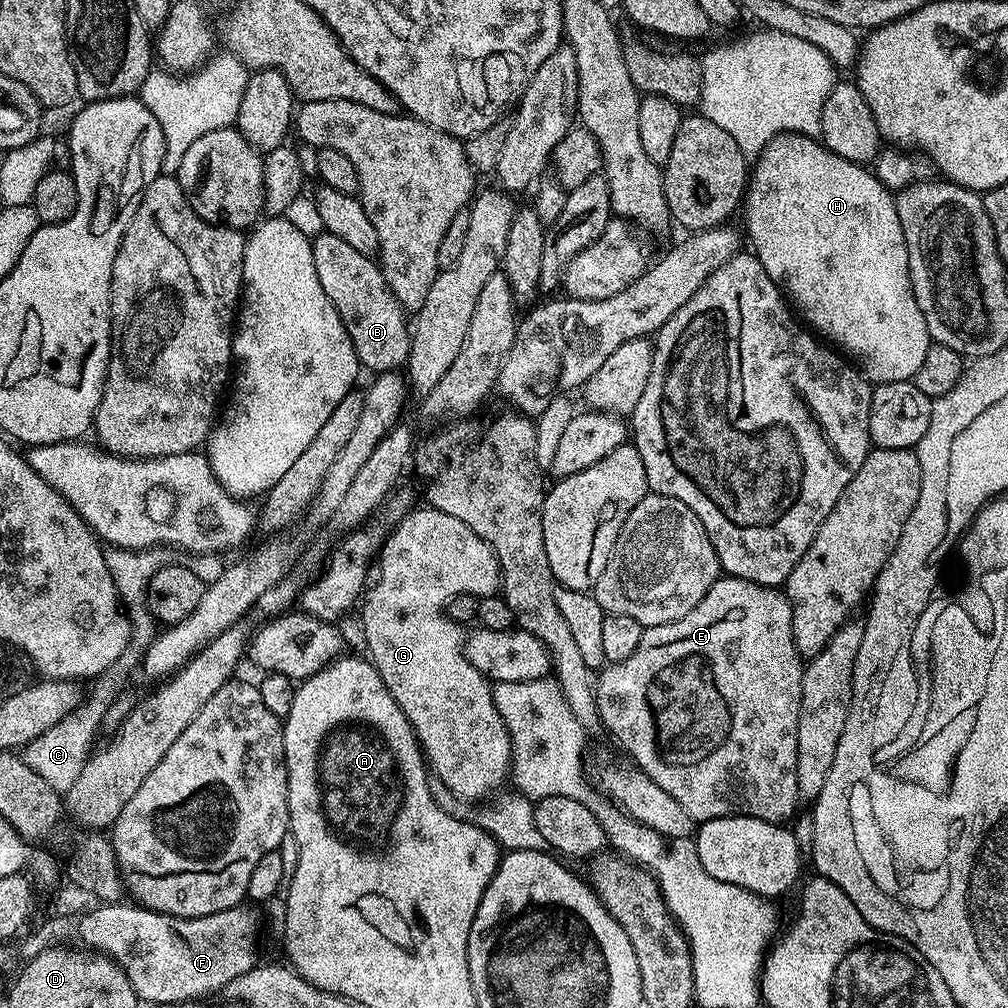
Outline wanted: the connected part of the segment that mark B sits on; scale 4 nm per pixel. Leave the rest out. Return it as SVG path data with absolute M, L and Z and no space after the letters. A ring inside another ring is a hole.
M326 231L311 237L311 241L318 282L322 282L326 298L330 298L334 310L338 310L361 365L372 374L391 372L407 365L410 330L406 324L404 326L402 310L391 293L382 290L385 282L377 261L372 256L363 256L350 242L342 242L342 238Z

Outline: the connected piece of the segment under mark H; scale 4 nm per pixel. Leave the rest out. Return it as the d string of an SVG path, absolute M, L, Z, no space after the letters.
M781 132L779 136L773 137L761 149L759 155L755 157L754 163L751 165L750 179L746 184L746 191L742 201L742 213L744 212L744 228L748 231L749 238L752 239L751 251L762 262L766 274L770 274L770 278L776 283L777 288L787 293L790 300L790 295L792 295L793 301L791 300L791 303L797 309L800 307L804 311L805 317L803 316L803 319L825 341L831 342L841 353L847 354L853 361L860 360L861 365L859 364L859 367L862 369L865 380L873 385L912 380L918 366L922 366L923 360L926 359L926 350L930 343L930 337L926 326L926 318L922 318L922 310L918 310L918 302L912 293L910 270L908 269L908 247L906 246L906 238L902 234L902 224L898 222L895 195L885 188L884 183L867 167L855 164L838 154L834 154L829 148L824 147L819 139L803 136L800 132Z

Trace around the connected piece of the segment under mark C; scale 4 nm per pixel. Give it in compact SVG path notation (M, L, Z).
M117 662L103 672L95 681L96 689L91 689L83 704L22 748L24 765L54 791L67 794L70 786L74 786L81 769L84 768L86 757L89 755L88 746L100 722L107 714L108 707L119 698L120 684L126 683L132 676L131 666L124 663Z

